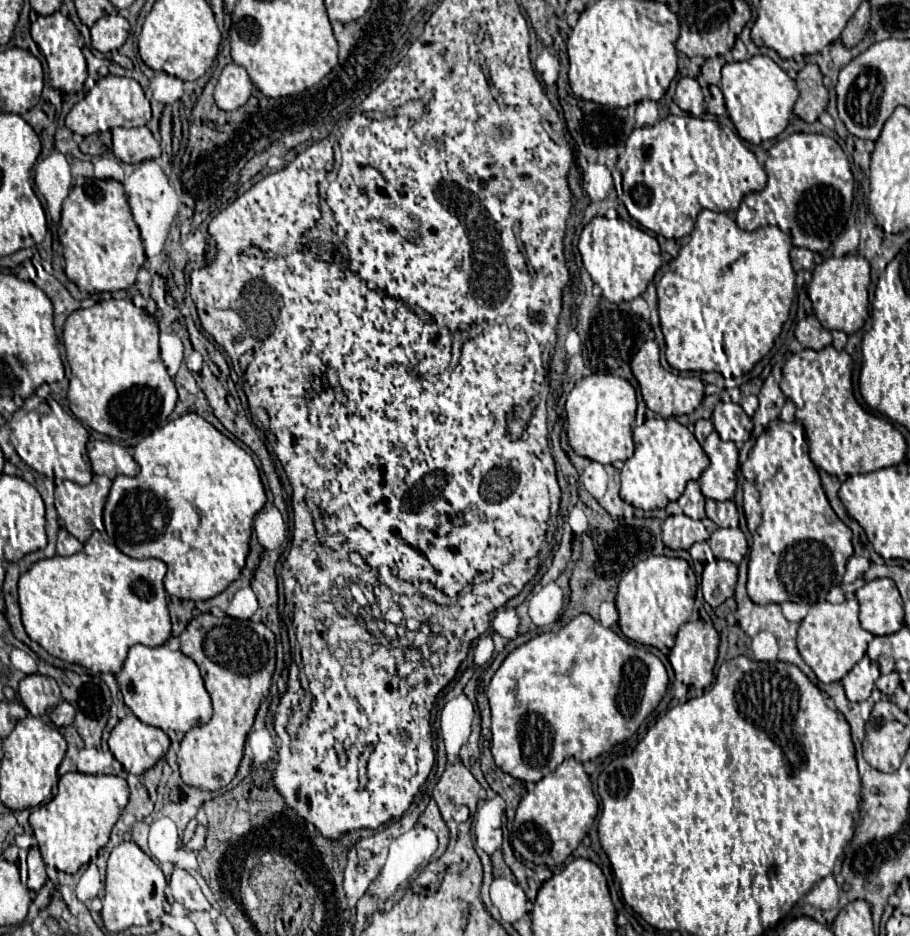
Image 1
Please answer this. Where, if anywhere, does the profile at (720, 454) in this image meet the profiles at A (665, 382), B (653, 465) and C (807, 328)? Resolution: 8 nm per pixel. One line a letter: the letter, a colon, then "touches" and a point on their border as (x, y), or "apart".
A: apart
B: touches (707, 458)
C: apart

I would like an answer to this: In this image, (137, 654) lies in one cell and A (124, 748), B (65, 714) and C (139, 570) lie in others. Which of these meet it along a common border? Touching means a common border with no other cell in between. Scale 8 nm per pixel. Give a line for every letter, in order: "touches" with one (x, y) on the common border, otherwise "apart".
A: touches (148, 724)
B: apart
C: touches (136, 644)

